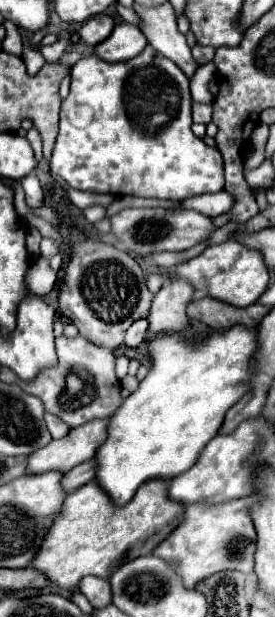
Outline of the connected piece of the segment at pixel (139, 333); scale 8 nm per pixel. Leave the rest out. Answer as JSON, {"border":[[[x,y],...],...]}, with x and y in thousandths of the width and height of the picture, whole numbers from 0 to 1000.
{"border":[[[505,517],[505,520],[491,520],[469,533],[462,533],[462,540],[455,540],[455,559],[462,562],[498,562],[505,556],[520,556],[527,549],[535,549],[535,520],[527,517]]]}

